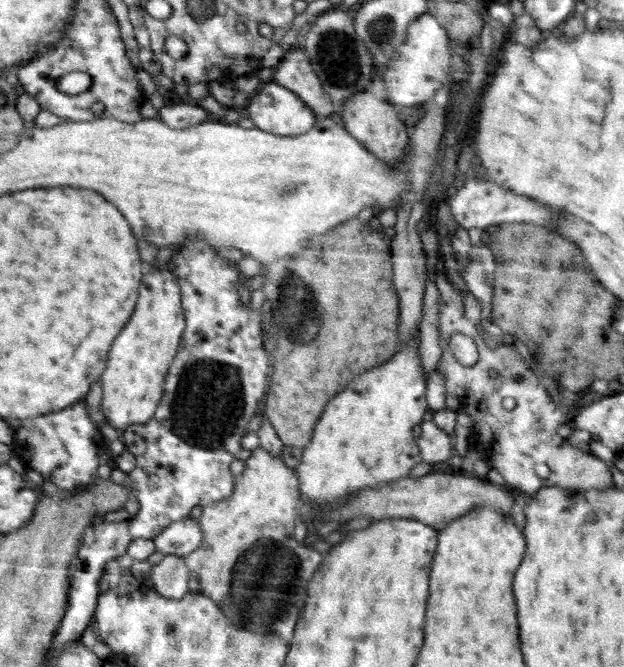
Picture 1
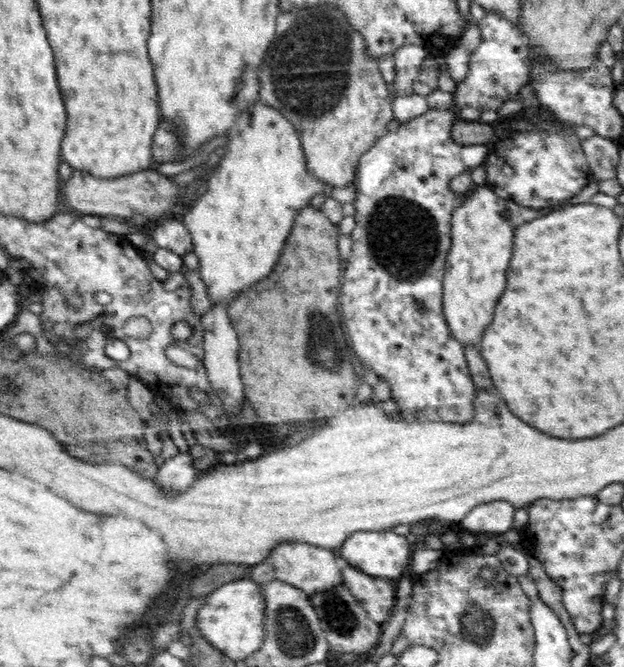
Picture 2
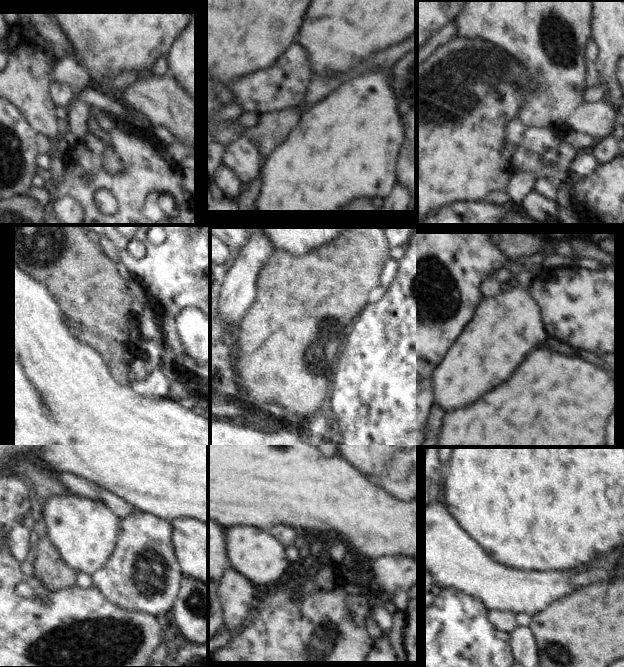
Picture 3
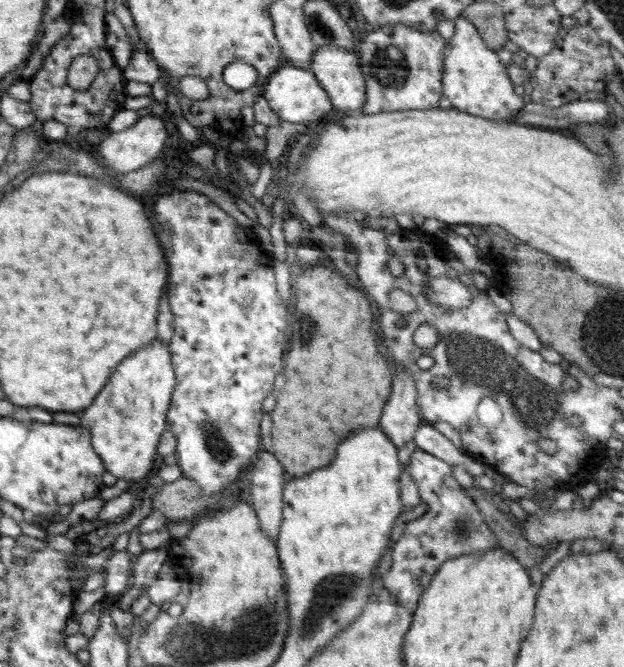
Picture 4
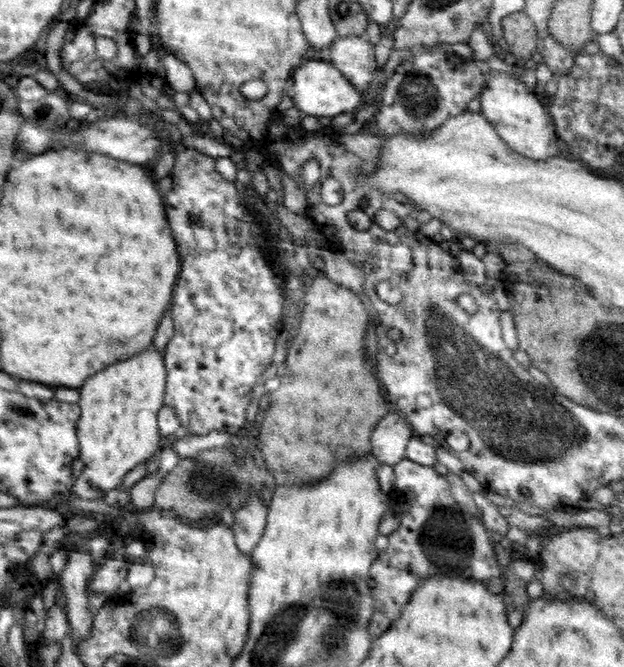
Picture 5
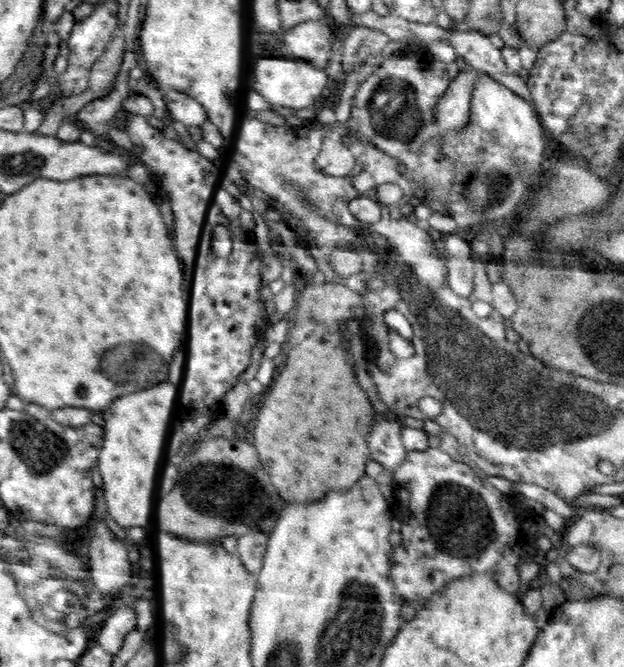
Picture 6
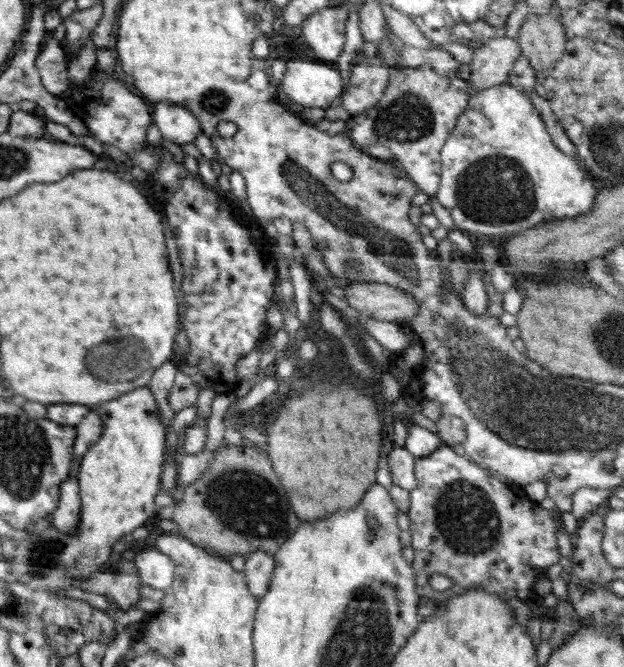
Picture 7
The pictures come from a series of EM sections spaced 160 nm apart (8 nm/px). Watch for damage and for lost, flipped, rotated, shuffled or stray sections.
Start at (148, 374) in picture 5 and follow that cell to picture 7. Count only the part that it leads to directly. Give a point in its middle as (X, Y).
(119, 477)

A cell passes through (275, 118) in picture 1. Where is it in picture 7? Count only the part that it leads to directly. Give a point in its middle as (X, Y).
(310, 84)

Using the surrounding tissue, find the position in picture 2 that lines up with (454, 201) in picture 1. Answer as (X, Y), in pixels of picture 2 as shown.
(196, 489)

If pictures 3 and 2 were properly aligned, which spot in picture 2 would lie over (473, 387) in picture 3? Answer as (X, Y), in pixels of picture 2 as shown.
(481, 286)

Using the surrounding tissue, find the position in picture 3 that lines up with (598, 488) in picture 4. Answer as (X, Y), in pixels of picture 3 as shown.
(78, 107)

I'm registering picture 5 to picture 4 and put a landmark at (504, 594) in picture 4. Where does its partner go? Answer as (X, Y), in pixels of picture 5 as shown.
(480, 610)

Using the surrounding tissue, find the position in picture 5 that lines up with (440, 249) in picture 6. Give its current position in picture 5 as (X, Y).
(457, 263)

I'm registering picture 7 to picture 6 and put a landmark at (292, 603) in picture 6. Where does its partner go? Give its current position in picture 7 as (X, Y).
(302, 604)

